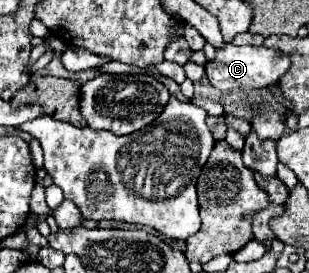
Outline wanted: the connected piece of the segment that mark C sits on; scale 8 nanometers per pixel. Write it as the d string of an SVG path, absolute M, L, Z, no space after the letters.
M225 44L223 50L217 50L215 62L205 66L209 82L223 90L259 90L259 88L269 88L281 80L281 76L289 70L291 62L289 58L275 50L275 48L265 48L265 46L235 46L235 44Z

